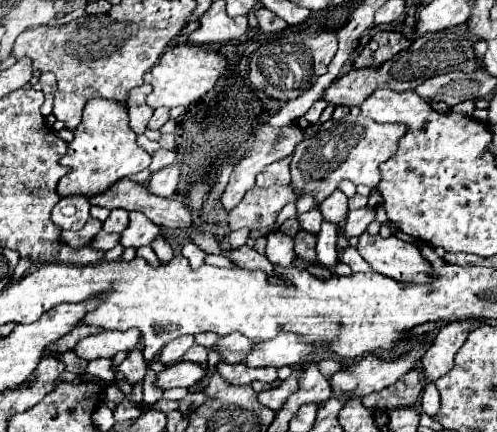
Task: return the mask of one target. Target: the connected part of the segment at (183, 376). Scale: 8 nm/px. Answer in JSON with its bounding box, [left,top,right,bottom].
[156,361,206,389]

